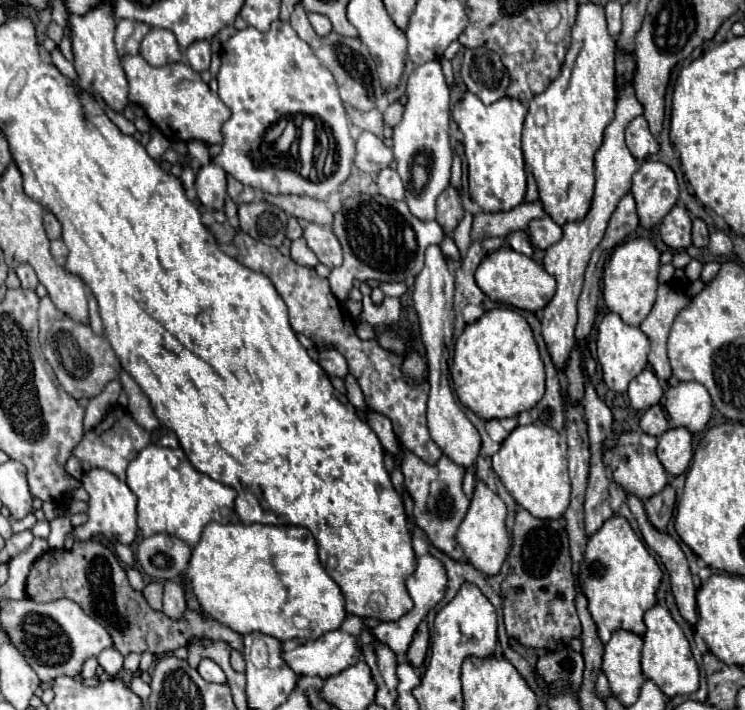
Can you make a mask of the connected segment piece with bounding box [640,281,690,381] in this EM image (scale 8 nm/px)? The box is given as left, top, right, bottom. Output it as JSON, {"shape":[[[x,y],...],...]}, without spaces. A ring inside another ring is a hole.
{"shape":[[[674,281],[660,285],[656,305],[652,307],[650,315],[640,323],[640,329],[648,335],[650,347],[652,347],[648,353],[648,363],[652,365],[658,379],[664,379],[664,381],[672,375],[668,357],[666,357],[668,333],[678,311],[690,303],[684,295],[684,289],[686,289],[684,283],[674,283]]]}

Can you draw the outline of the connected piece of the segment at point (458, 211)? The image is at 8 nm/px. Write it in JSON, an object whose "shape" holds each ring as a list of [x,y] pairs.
{"shape":[[[448,187],[444,189],[444,193],[438,197],[438,215],[436,215],[436,221],[440,223],[440,227],[444,229],[446,235],[450,235],[456,225],[460,223],[462,215],[464,215],[464,209],[462,209],[462,201],[460,201],[460,195],[454,187]]]}

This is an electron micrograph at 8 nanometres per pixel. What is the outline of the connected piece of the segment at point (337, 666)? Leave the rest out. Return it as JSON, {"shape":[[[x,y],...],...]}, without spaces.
{"shape":[[[336,629],[292,651],[282,651],[282,659],[298,675],[324,679],[354,665],[360,659],[360,647],[356,637]]]}

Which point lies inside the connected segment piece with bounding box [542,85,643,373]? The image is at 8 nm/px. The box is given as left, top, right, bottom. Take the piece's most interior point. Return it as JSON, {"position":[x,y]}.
{"position":[566,261]}

